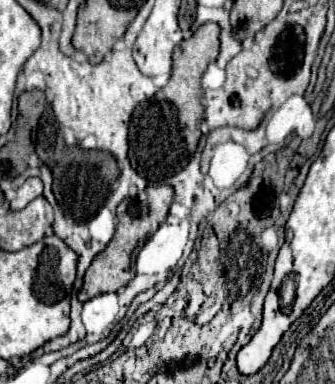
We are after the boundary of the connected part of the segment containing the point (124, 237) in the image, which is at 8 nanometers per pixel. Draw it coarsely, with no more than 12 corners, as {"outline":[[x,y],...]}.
{"outline":[[144,197],[118,205],[118,227],[92,261],[78,295],[118,291],[156,223]]}

